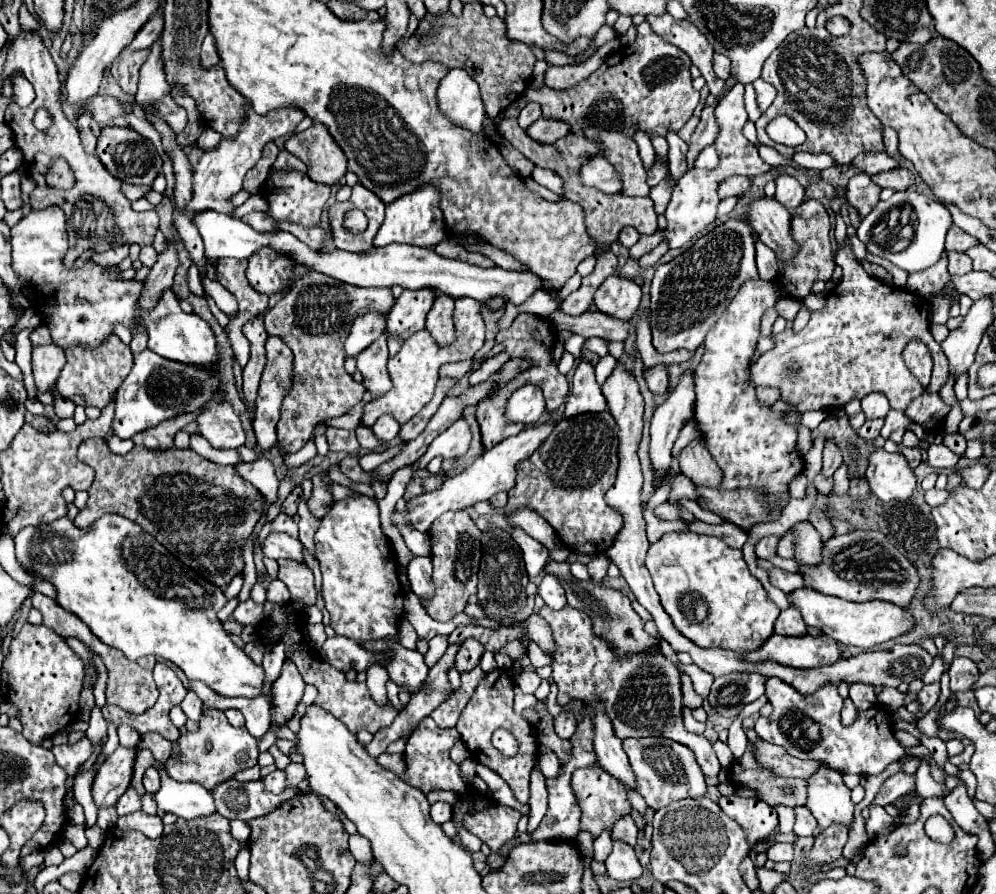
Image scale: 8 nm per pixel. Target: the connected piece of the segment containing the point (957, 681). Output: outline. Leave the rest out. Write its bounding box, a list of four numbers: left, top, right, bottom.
[949,656,979,690]

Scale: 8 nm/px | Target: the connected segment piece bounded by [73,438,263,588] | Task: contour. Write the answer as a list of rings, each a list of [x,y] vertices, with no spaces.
[[[95,438],[85,440],[77,456],[95,470],[95,480],[87,490],[87,506],[73,522],[75,526],[87,528],[107,512],[121,514],[137,522],[183,564],[219,588],[227,586],[243,570],[241,550],[261,516],[263,500],[259,498],[259,490],[249,482],[245,494],[245,480],[233,466],[205,460],[191,448],[147,450],[135,446],[125,456],[119,456],[107,448],[105,440]]]

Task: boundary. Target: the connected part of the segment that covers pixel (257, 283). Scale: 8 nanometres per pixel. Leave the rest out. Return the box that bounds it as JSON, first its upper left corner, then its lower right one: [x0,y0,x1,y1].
[247,248,295,294]

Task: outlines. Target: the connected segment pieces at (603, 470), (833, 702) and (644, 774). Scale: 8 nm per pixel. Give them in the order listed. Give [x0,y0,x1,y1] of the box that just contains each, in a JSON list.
[[505,410,623,554],[755,678,905,774],[623,738,707,810]]

